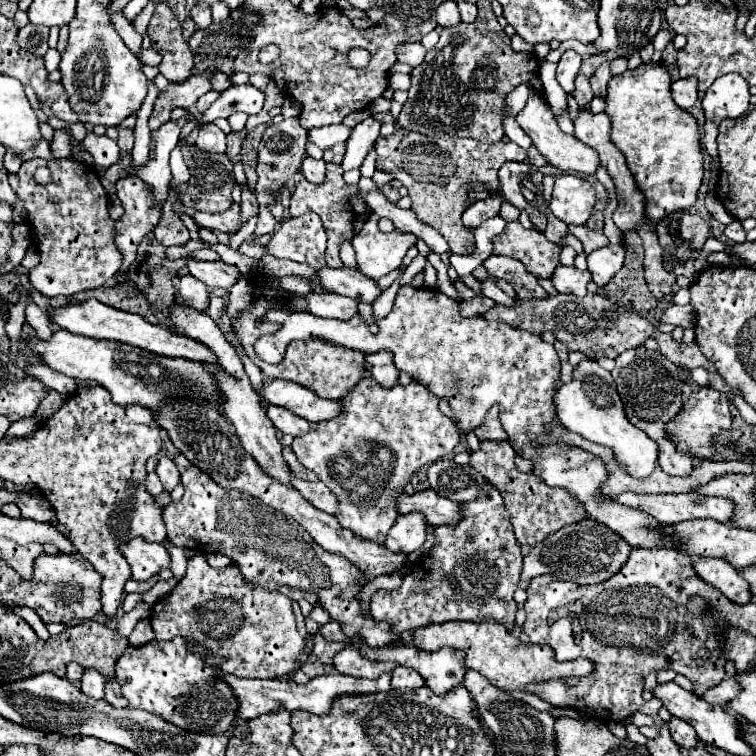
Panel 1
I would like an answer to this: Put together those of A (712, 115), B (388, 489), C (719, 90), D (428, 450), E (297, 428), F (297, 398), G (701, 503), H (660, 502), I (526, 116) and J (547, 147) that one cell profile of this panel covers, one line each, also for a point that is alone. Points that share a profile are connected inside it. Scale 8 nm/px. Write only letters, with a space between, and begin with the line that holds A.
A C
B D
E
F
G H
I J

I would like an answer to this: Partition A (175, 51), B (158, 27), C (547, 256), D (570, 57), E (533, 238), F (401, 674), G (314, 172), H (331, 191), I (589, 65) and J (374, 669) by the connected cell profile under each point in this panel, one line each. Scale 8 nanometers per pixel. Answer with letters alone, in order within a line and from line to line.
A B
C E
D
F
G
H
I
J

